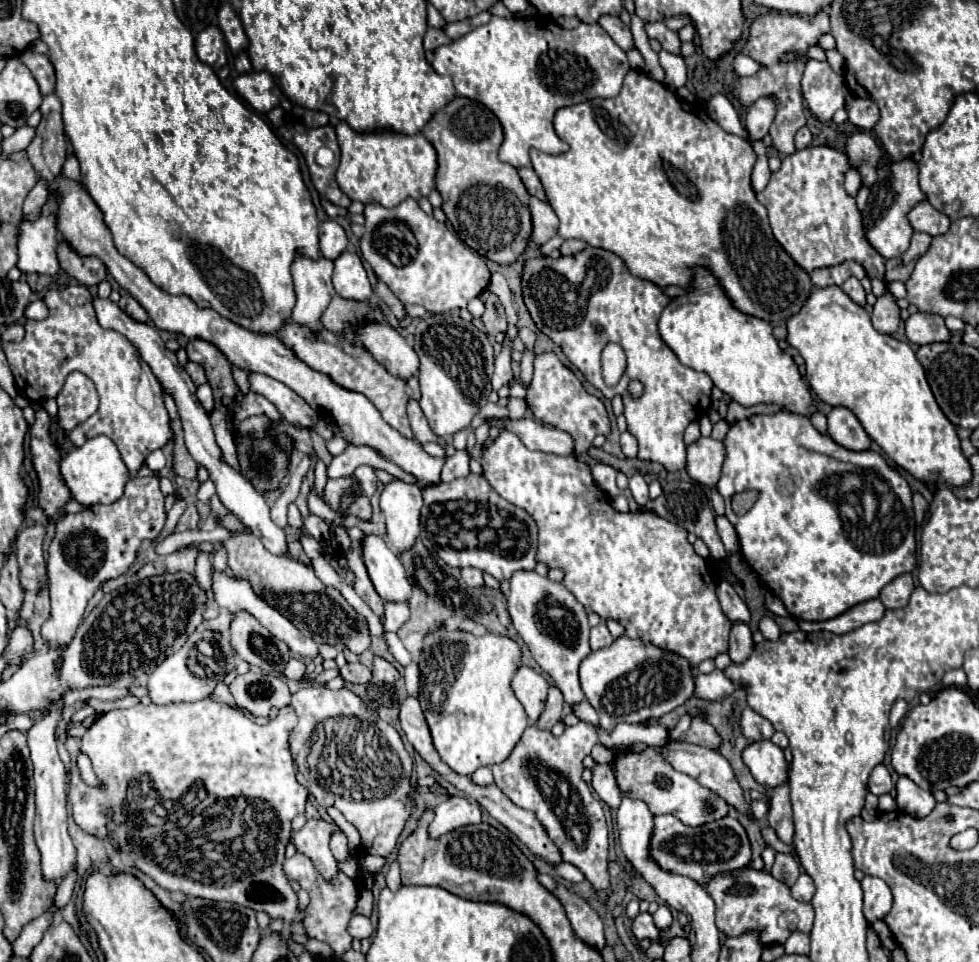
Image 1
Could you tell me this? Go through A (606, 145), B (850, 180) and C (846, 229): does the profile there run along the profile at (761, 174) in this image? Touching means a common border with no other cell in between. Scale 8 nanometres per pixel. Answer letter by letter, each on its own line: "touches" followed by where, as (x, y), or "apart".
A: touches (752, 169)
B: apart
C: touches (766, 185)

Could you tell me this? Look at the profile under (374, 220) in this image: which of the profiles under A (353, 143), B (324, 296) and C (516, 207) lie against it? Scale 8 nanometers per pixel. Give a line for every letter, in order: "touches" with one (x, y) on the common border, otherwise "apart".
A: touches (395, 205)
B: apart
C: touches (464, 241)

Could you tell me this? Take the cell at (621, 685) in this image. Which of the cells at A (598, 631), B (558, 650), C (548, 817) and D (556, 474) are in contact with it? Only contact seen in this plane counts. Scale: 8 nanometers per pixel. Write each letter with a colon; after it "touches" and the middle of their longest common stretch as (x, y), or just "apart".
A: touches (604, 647)
B: touches (579, 676)
C: touches (617, 725)
D: touches (662, 648)

